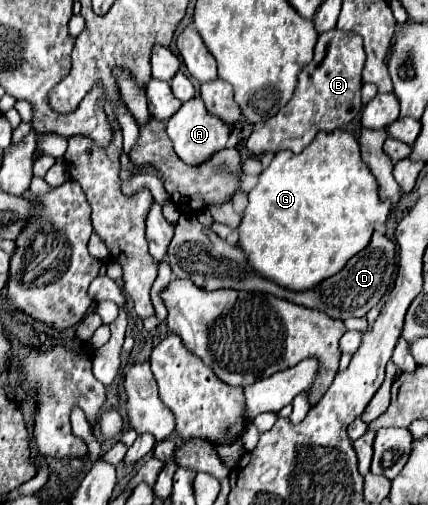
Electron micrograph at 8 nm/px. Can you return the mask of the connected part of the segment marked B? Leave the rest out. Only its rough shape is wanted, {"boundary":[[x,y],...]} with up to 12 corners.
{"boundary":[[320,34],[294,98],[252,132],[256,156],[300,154],[362,108],[358,34]]}

